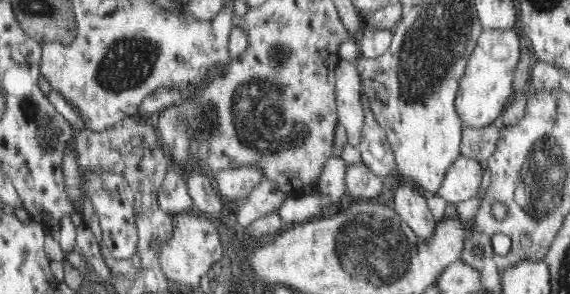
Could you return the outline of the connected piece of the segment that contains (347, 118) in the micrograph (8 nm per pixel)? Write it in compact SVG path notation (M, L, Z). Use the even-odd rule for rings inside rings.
M340 60L335 67L335 99L338 122L345 128L348 143L358 147L364 125L361 106L360 70L349 60Z

